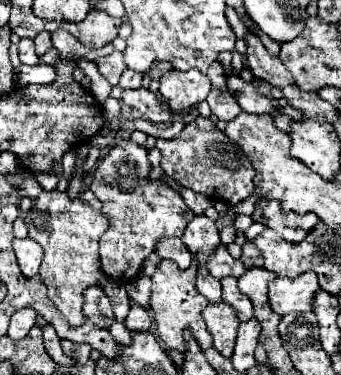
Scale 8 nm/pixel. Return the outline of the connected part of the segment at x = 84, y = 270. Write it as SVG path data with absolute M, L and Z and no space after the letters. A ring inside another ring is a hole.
M43 192L24 220L28 226L28 237L35 238L45 252L39 276L49 290L49 298L67 318L71 328L81 326L85 322L85 314L81 310L83 292L91 286L99 286L103 276L99 264L99 238L109 228L109 220L105 220L99 210L93 210L79 198L71 200L65 192ZM29 218L31 222L27 221Z

